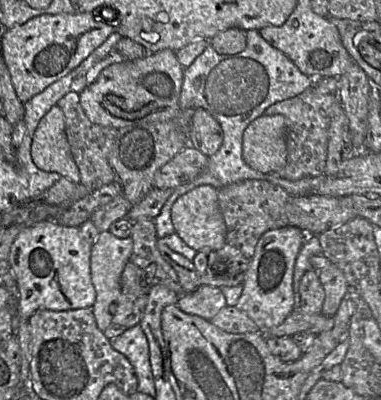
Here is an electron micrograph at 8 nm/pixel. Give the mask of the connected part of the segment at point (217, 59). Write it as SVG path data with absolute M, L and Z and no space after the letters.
M257 30L245 31L247 47L244 51L234 55L220 55L208 44L193 63L184 68L179 98L180 109L202 108L208 111L221 125L224 137L219 151L209 157L207 167L191 182L174 189L159 215L153 220L159 239L175 233L171 221L171 208L174 202L181 195L198 186L211 185L221 189L238 181L260 179L283 187L292 196L309 196L316 191L325 178L325 175L322 175L291 181L282 178L278 172L258 172L244 161L242 141L246 127L253 120L265 114L269 106L301 94L322 79L302 73L293 61L269 44Z

